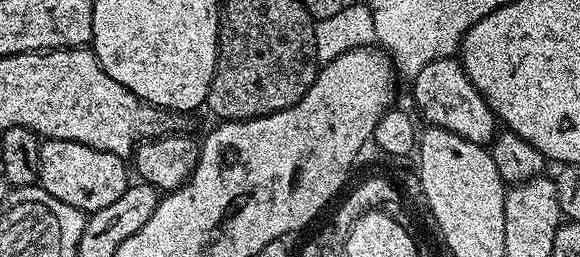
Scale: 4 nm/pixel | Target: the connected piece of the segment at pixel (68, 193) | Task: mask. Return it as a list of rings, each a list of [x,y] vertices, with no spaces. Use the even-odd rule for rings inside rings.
[[[45,138],[39,150],[37,178],[40,188],[47,194],[92,214],[103,210],[103,206],[111,206],[111,202],[116,202],[129,189],[131,177],[125,164],[122,157],[110,152],[87,148],[70,140]]]

